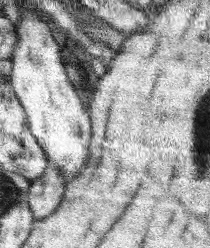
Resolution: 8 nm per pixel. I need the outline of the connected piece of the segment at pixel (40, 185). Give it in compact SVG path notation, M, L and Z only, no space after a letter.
M51 165L41 179L31 183L29 193L27 193L27 201L29 201L31 211L35 215L35 223L39 219L49 217L59 207L59 203L63 201L63 193L67 189L65 183L67 181L65 181L63 173L57 171L55 165Z

